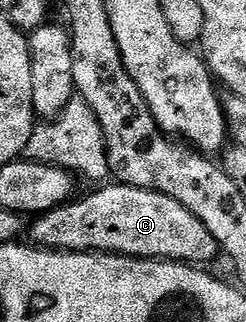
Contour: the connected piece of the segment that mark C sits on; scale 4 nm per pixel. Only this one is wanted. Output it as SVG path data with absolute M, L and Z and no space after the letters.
M125 183L104 186L108 185L92 189L85 199L73 198L35 216L30 223L31 242L50 251L109 251L111 255L183 261L189 265L208 265L204 263L221 258L214 233L210 233L186 205L178 205L174 197L128 187Z

